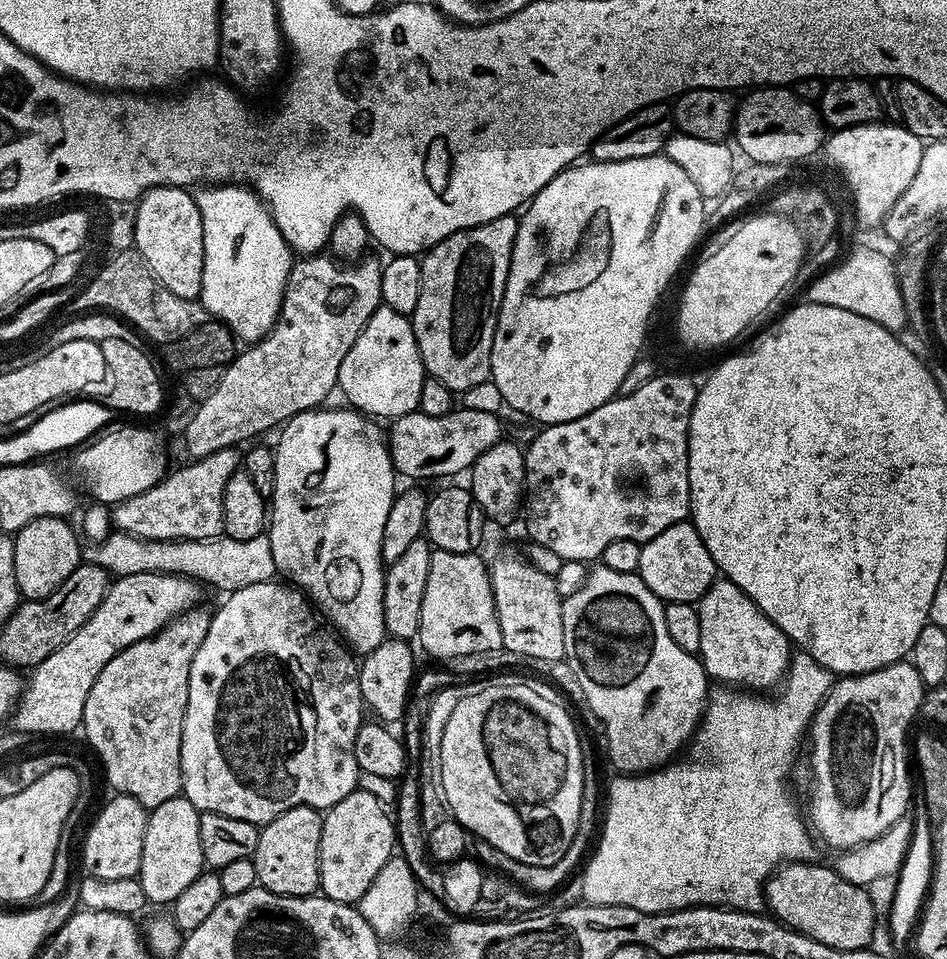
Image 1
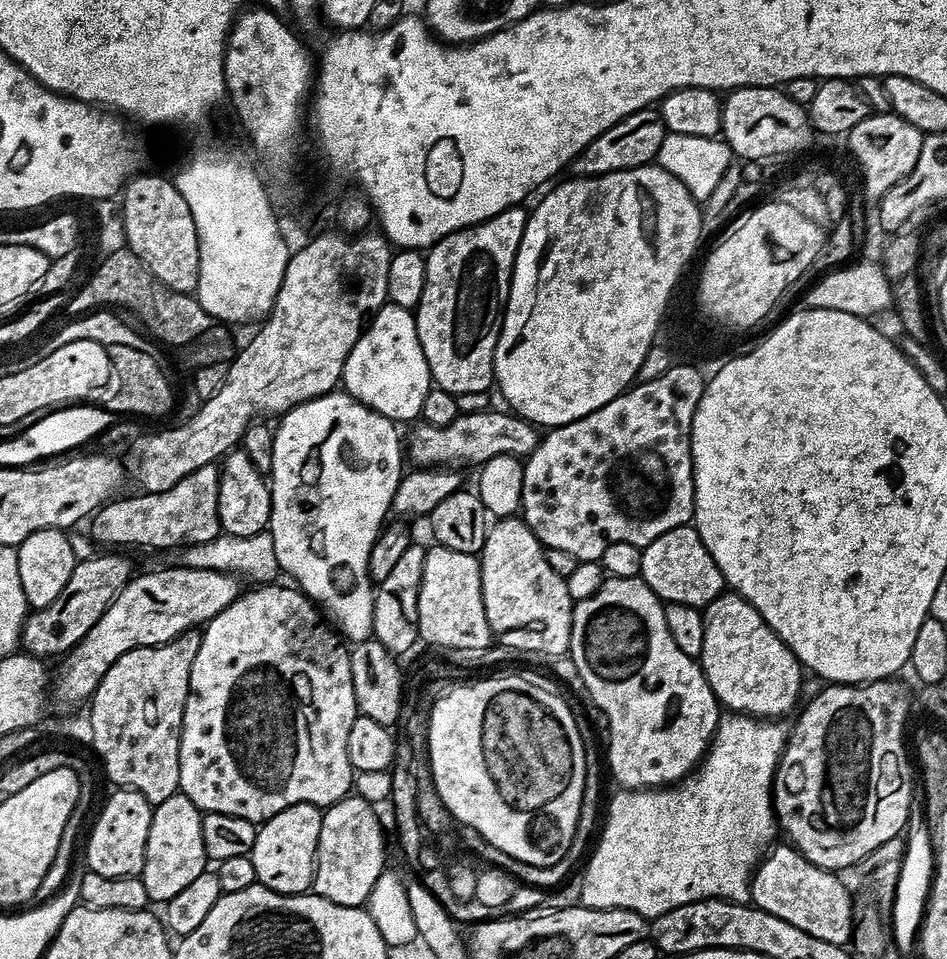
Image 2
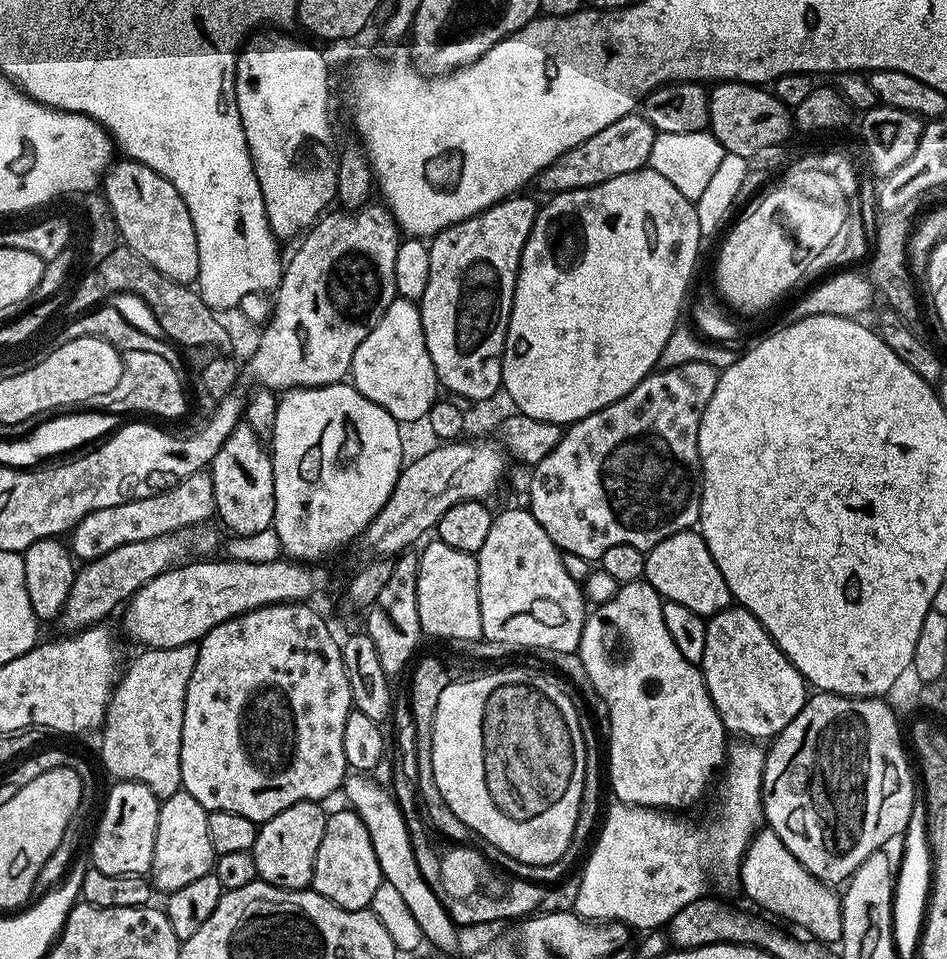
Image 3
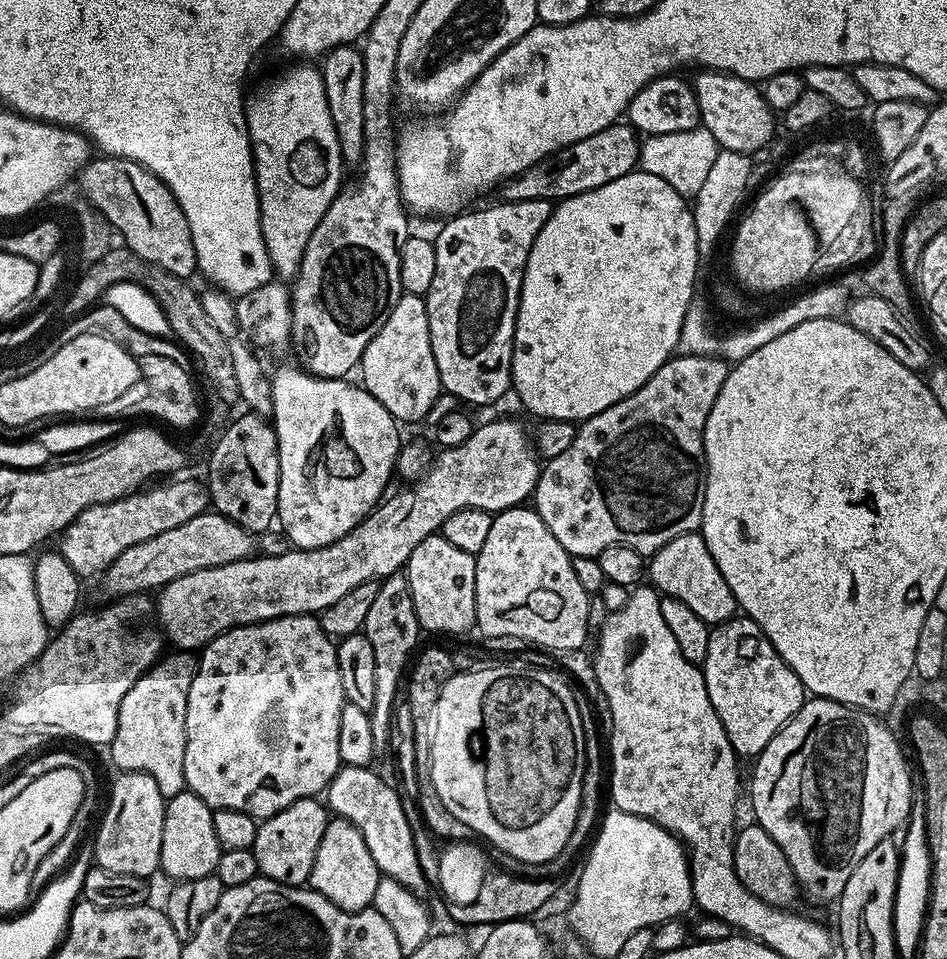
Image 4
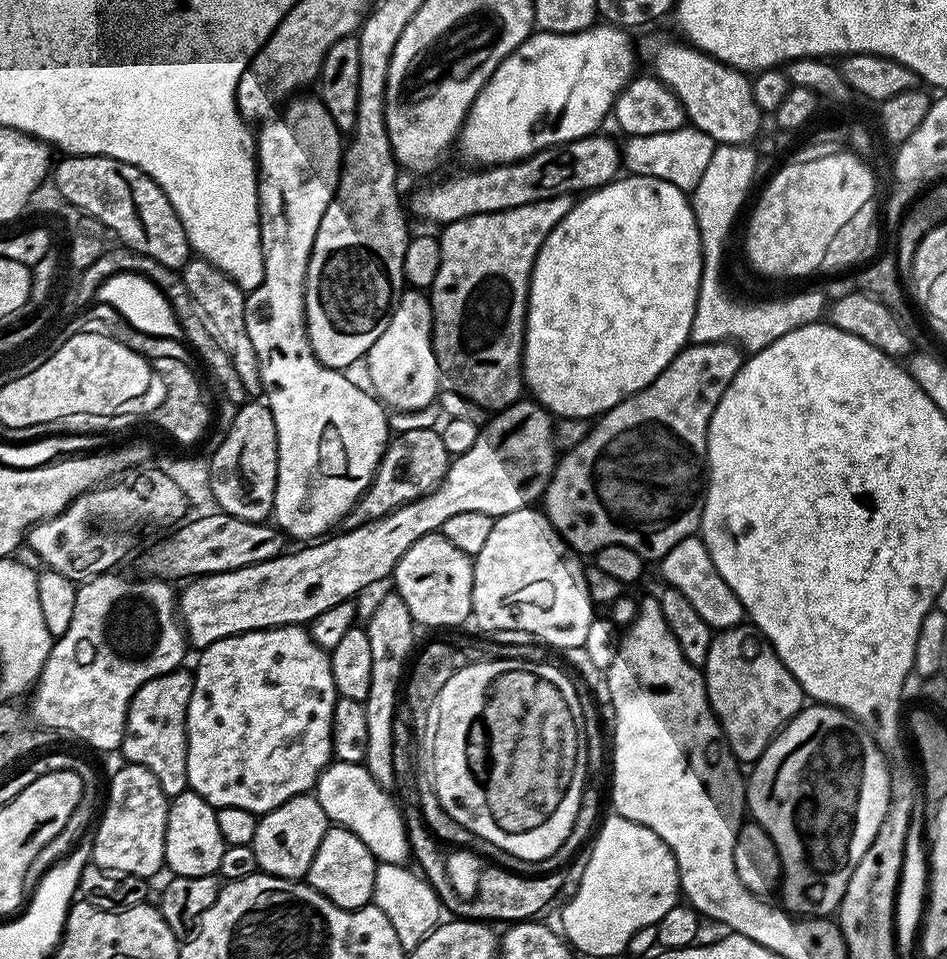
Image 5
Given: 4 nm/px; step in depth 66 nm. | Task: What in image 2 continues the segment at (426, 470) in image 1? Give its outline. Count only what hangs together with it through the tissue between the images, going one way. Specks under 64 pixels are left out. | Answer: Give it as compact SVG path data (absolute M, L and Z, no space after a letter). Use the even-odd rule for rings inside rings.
M465 411L450 426L434 426L423 422L417 423L412 437L406 440L406 456L413 460L413 465L422 468L441 466L460 466L456 464L473 464L479 466L498 454L510 454L527 458L537 444L541 433L537 425L511 411L504 412L468 412Z

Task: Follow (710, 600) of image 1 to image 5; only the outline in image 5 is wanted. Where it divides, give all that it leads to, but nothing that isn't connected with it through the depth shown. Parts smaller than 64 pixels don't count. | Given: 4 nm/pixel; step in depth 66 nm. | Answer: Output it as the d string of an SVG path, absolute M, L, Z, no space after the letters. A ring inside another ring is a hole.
M748 622L713 635L702 675L712 713L724 731L724 741L740 762L759 759L781 728L806 704L804 691L794 674L778 658L772 643Z

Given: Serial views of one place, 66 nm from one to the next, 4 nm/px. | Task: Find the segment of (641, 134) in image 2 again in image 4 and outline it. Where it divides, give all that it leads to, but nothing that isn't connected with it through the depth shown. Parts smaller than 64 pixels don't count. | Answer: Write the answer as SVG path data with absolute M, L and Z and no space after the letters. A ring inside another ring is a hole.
M627 122L606 126L606 130L598 130L598 134L590 134L590 138L582 138L570 146L560 148L534 162L534 166L522 170L522 174L505 180L502 185L503 199L518 202L559 202L571 196L586 194L586 190L598 190L598 186L606 186L606 182L622 178L639 165L641 141L636 129Z

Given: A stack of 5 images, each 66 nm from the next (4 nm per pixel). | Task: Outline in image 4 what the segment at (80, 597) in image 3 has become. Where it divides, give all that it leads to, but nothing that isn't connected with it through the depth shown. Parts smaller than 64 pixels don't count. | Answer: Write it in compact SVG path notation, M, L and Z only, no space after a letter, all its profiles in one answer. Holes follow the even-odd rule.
M205 510L190 518L190 522L174 526L174 530L154 534L154 538L146 538L146 542L138 542L138 546L122 550L122 554L118 554L118 558L114 558L114 562L110 562L110 566L99 577L98 583L104 587L108 598L148 594L182 578L182 574L194 574L194 570L206 570L210 566L226 566L226 562L246 560L253 552L253 533L247 532L238 526L238 522L226 518L218 511Z

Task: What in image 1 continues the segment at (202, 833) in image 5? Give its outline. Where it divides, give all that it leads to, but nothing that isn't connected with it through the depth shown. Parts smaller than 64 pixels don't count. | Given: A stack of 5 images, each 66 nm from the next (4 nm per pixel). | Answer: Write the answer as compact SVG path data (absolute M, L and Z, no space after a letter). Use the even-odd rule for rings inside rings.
M183 794L162 802L148 813L146 838L142 838L142 866L139 882L146 898L153 905L171 905L172 901L205 871L200 837L200 812Z

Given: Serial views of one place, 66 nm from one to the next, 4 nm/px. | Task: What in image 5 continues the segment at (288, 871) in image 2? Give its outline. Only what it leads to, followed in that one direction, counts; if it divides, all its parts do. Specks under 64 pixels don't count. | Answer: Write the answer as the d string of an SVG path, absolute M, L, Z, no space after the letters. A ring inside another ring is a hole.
M312 794L295 796L290 802L282 802L282 806L263 813L256 821L251 843L259 871L287 880L307 877L310 862L314 862L314 854L318 854L318 846L322 846L322 838L329 827L328 815Z

